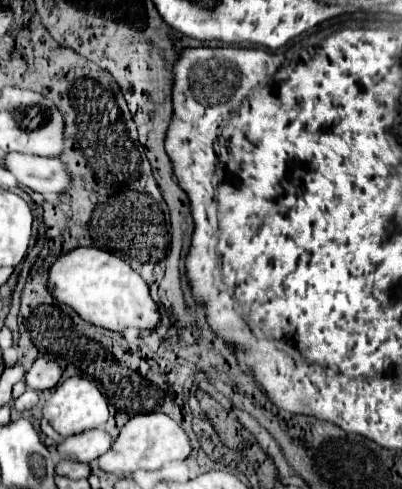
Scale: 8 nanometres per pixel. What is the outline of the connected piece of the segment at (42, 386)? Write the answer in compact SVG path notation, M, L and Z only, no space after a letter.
M40 357L28 369L26 385L28 385L28 389L34 389L34 391L46 391L58 383L60 375L62 375L62 369L58 367L58 363L54 359Z

